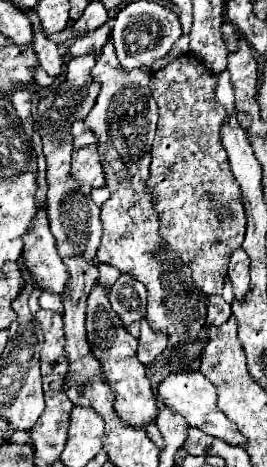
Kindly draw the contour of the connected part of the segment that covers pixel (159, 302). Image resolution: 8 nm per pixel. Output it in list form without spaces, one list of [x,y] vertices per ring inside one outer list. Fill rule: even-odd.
[[[110,42],[104,46],[100,58],[96,60],[96,66],[92,68],[92,78],[100,84],[100,94],[86,118],[86,124],[98,136],[100,158],[106,172],[106,188],[112,194],[110,200],[102,206],[100,218],[104,234],[96,258],[102,264],[116,266],[122,274],[130,274],[134,280],[146,286],[146,320],[152,330],[164,330],[168,334],[168,346],[162,358],[166,362],[172,362],[172,348],[176,348],[174,352],[182,358],[182,364],[170,370],[198,372],[200,356],[208,344],[206,296],[192,284],[192,270],[184,268],[182,260],[176,258],[172,248],[158,234],[160,216],[152,204],[152,194],[146,188],[146,182],[150,178],[150,150],[158,124],[158,106],[148,86],[150,76],[152,70],[148,68],[134,68],[130,72],[122,70]]]

